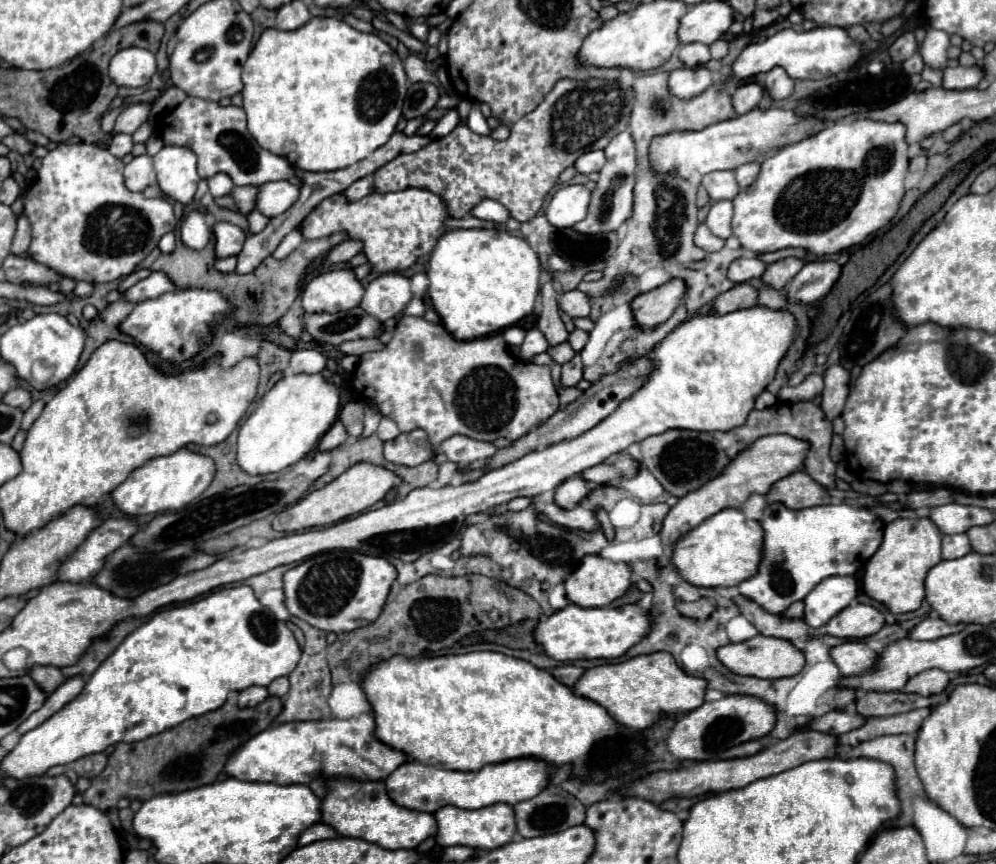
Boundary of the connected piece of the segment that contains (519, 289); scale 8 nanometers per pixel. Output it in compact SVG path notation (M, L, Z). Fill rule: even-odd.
M460 228L444 232L430 254L426 274L430 280L430 300L440 314L444 328L458 340L474 340L478 336L488 336L494 332L502 332L508 326L514 326L518 320L532 312L540 288L538 254L522 236L498 228Z

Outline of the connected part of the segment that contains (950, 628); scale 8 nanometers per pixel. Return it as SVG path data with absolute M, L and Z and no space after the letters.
M926 618L910 632L910 638L914 638L914 640L936 640L942 636L956 634L956 632L964 630L964 626L966 624L946 624L940 618Z

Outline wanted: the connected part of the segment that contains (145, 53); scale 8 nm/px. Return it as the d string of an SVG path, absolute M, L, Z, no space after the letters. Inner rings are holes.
M126 48L110 60L110 78L118 86L144 86L156 74L156 60L150 50Z

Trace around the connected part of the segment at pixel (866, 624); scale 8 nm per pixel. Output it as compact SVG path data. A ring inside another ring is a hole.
M852 604L838 612L828 624L826 634L836 638L866 638L884 626L884 616L868 604Z

